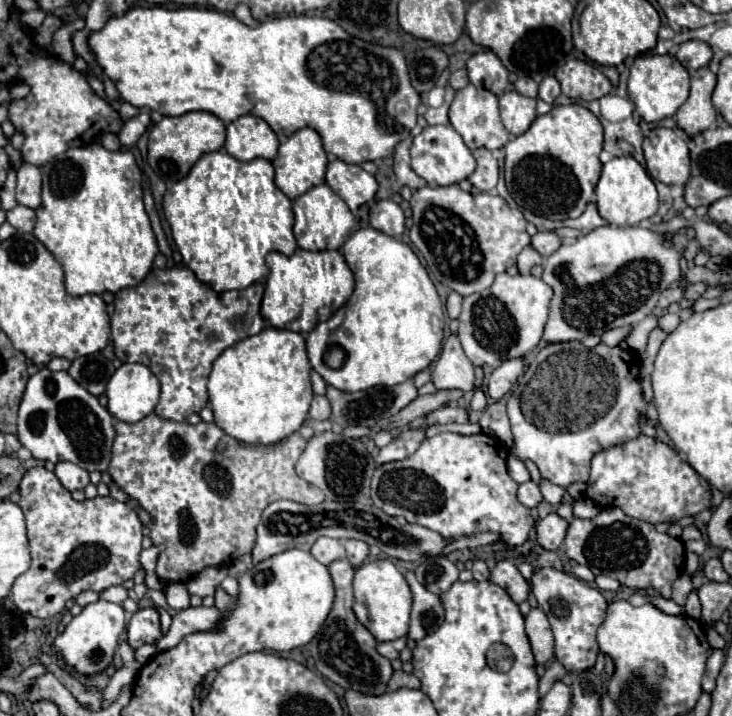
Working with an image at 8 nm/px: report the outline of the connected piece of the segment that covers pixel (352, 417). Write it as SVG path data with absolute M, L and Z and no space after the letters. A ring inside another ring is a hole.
M413 380L401 382L397 386L379 386L379 388L371 388L363 392L341 392L333 386L327 386L327 398L333 406L333 414L331 414L333 430L341 432L345 426L353 426L353 422L359 426L375 426L379 420L397 414L401 408L405 408L409 402L417 398L417 388Z

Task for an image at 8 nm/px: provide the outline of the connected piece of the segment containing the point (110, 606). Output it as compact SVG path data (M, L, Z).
M99 598L93 604L87 604L79 616L75 616L63 634L57 636L55 646L61 650L67 664L71 664L79 674L95 674L111 666L115 646L119 642L119 636L125 630L125 610L121 604L107 602Z

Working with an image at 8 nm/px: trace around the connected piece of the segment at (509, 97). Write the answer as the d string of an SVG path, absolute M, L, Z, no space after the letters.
M509 90L499 98L499 110L501 110L503 126L513 136L525 132L529 128L529 124L535 120L535 116L537 116L535 102L537 102L535 98L521 96L515 90Z

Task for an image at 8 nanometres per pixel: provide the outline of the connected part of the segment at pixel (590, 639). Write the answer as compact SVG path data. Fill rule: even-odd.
M555 568L535 570L531 578L531 592L535 594L537 606L547 614L549 624L553 628L555 658L569 672L581 672L593 668L599 654L595 632L599 624L605 620L605 612L607 612L607 600L603 598L603 594L591 584Z

